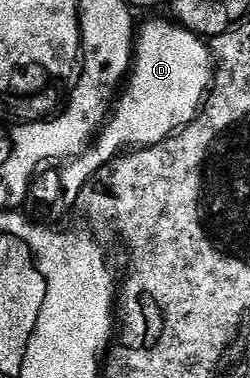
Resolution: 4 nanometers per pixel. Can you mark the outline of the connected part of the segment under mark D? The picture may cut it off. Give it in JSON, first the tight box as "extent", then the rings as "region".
{"extent":[35,19,213,222],"region":[[[170,19],[167,20],[151,20],[144,28],[142,25],[138,29],[137,39],[133,44],[133,67],[109,119],[86,152],[74,157],[66,166],[60,167],[63,169],[60,170],[59,177],[51,184],[51,196],[41,197],[39,205],[35,208],[36,214],[40,216],[36,217],[40,221],[55,222],[51,220],[65,219],[67,211],[79,204],[79,195],[84,186],[124,149],[147,148],[151,144],[160,144],[168,136],[174,136],[176,132],[192,124],[199,115],[213,83],[211,49],[195,33]]]}

